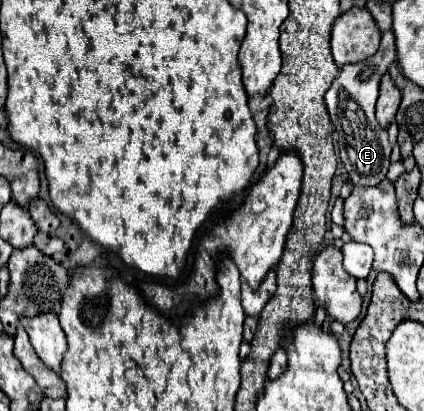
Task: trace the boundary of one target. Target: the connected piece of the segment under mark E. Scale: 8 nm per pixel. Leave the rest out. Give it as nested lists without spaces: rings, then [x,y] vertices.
[[[389,29],[381,35],[379,51],[367,61],[345,65],[339,71],[337,79],[333,81],[331,89],[325,93],[325,103],[339,143],[339,157],[353,185],[361,185],[361,187],[377,185],[385,179],[389,169],[391,143],[387,139],[387,131],[375,119],[375,101],[377,101],[379,81],[387,73],[389,65],[393,63],[395,63],[395,37],[393,31]]]

